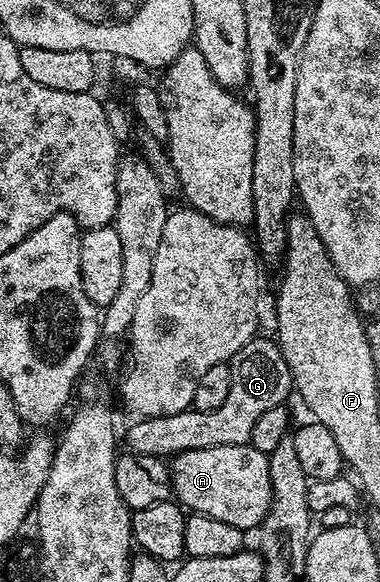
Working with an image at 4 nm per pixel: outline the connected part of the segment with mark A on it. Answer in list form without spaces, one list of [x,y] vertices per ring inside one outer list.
[[[250,444],[187,450],[171,459],[170,469],[172,493],[181,507],[193,514],[214,516],[239,530],[255,531],[272,503],[268,455]]]

